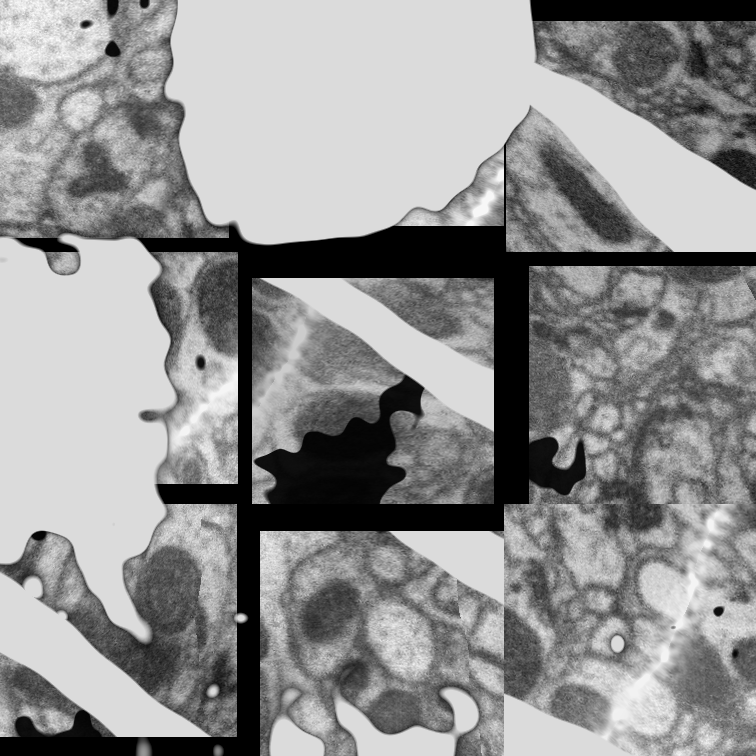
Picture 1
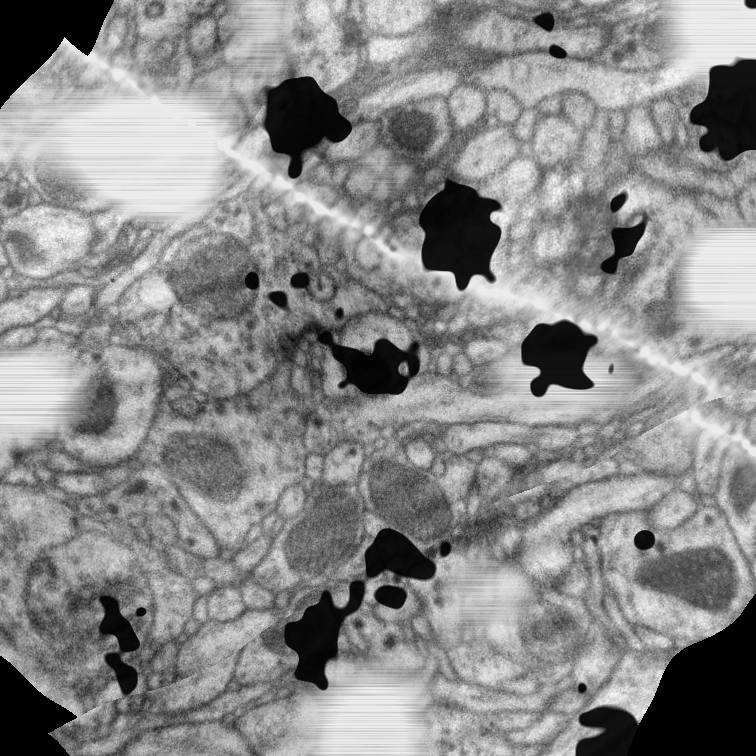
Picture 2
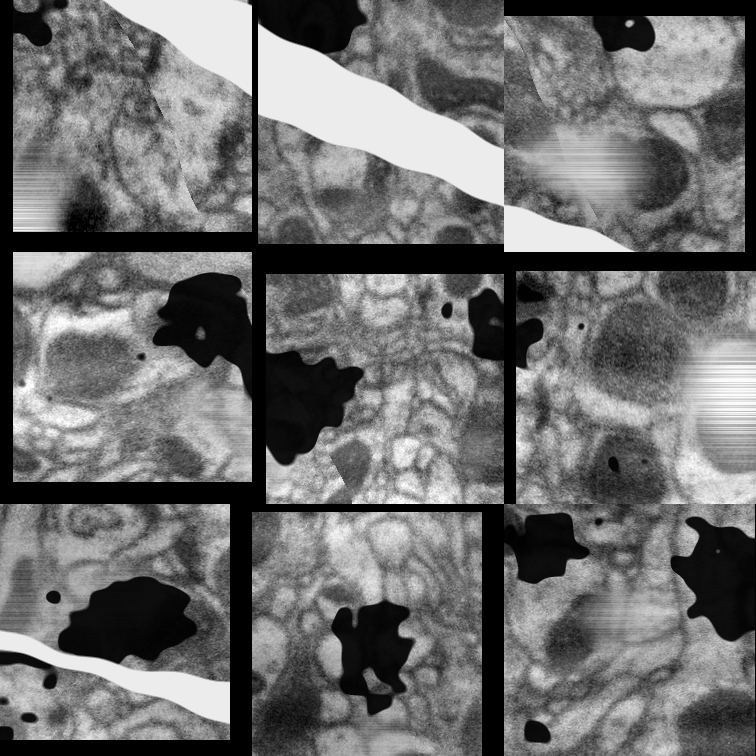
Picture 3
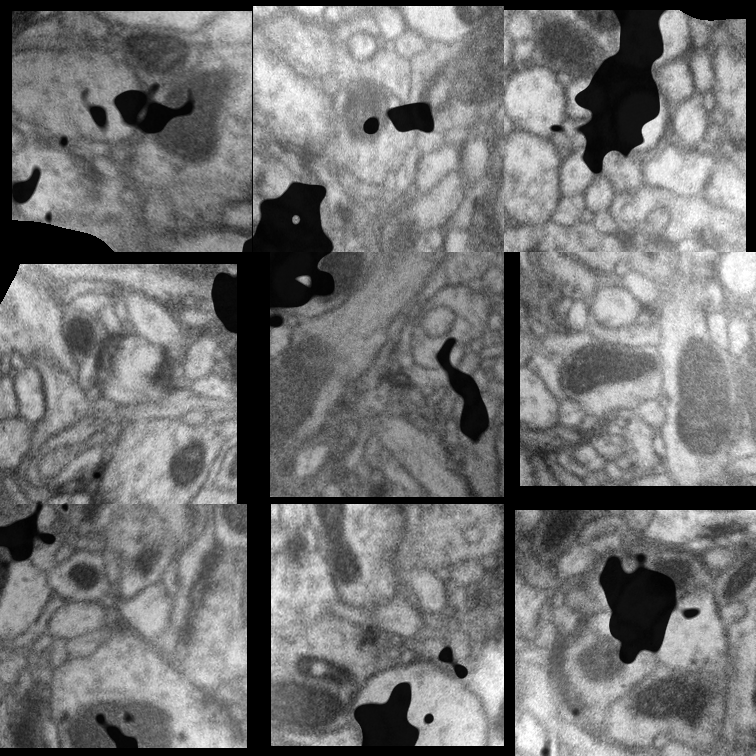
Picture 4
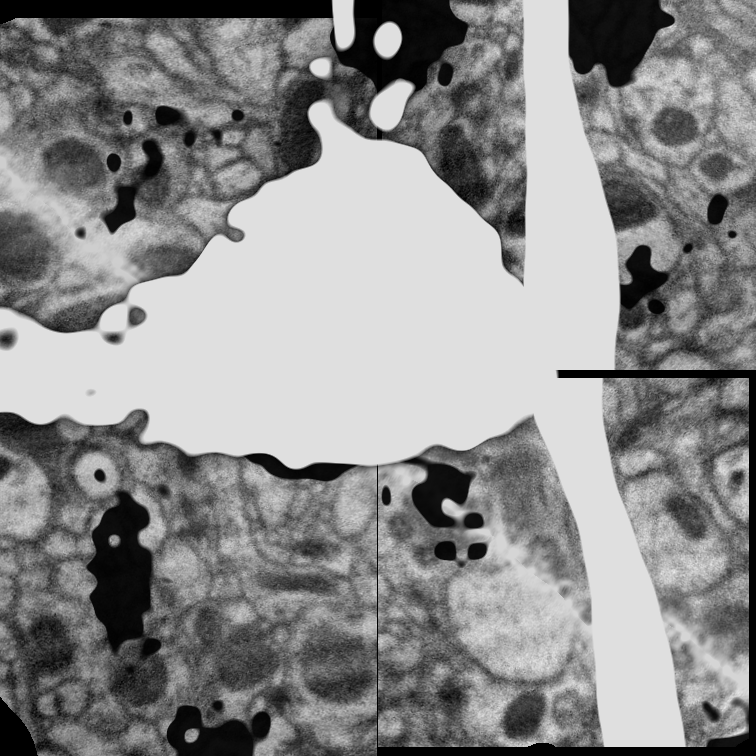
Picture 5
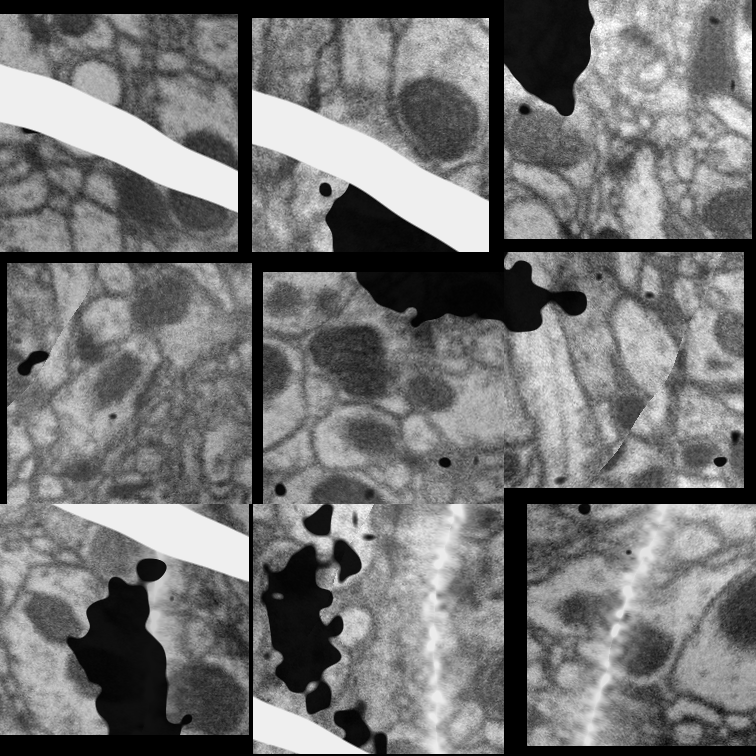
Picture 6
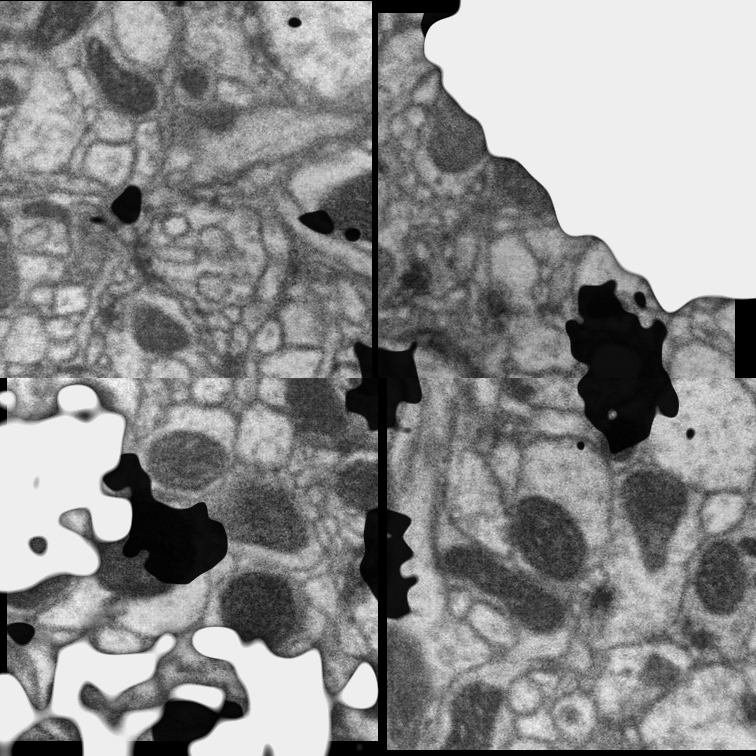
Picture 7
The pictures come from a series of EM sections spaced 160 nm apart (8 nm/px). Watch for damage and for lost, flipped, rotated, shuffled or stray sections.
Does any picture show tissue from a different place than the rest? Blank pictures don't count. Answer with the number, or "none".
2

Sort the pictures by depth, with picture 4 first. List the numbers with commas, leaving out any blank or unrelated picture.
4, 5, 3, 7, 1, 6

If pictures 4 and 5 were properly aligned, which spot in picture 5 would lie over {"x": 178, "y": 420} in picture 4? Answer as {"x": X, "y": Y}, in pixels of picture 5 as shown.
{"x": 635, "y": 117}

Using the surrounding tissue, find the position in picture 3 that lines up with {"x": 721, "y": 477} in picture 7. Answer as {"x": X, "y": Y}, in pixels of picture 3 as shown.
{"x": 659, "y": 86}

